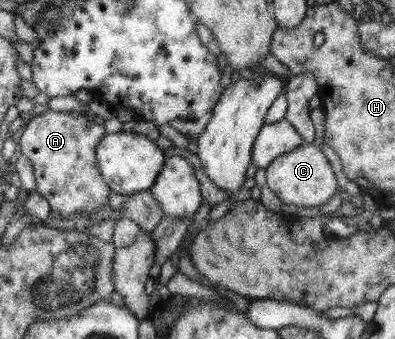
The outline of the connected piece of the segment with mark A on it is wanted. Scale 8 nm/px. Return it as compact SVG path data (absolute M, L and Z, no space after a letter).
M47 109L34 115L20 138L20 152L34 169L36 191L48 200L54 215L84 216L108 206L112 189L96 165L96 146L105 136L105 126L79 112Z

